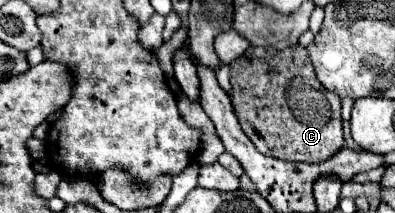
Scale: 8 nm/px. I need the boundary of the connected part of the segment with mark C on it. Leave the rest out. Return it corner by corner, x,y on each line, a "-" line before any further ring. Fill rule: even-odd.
302,44
284,50
276,50
272,46
248,48
240,58
230,62
230,84
232,84
232,104
240,120
240,126
264,156
272,156
286,162
318,164
334,156
344,146
340,98
318,82
308,50

